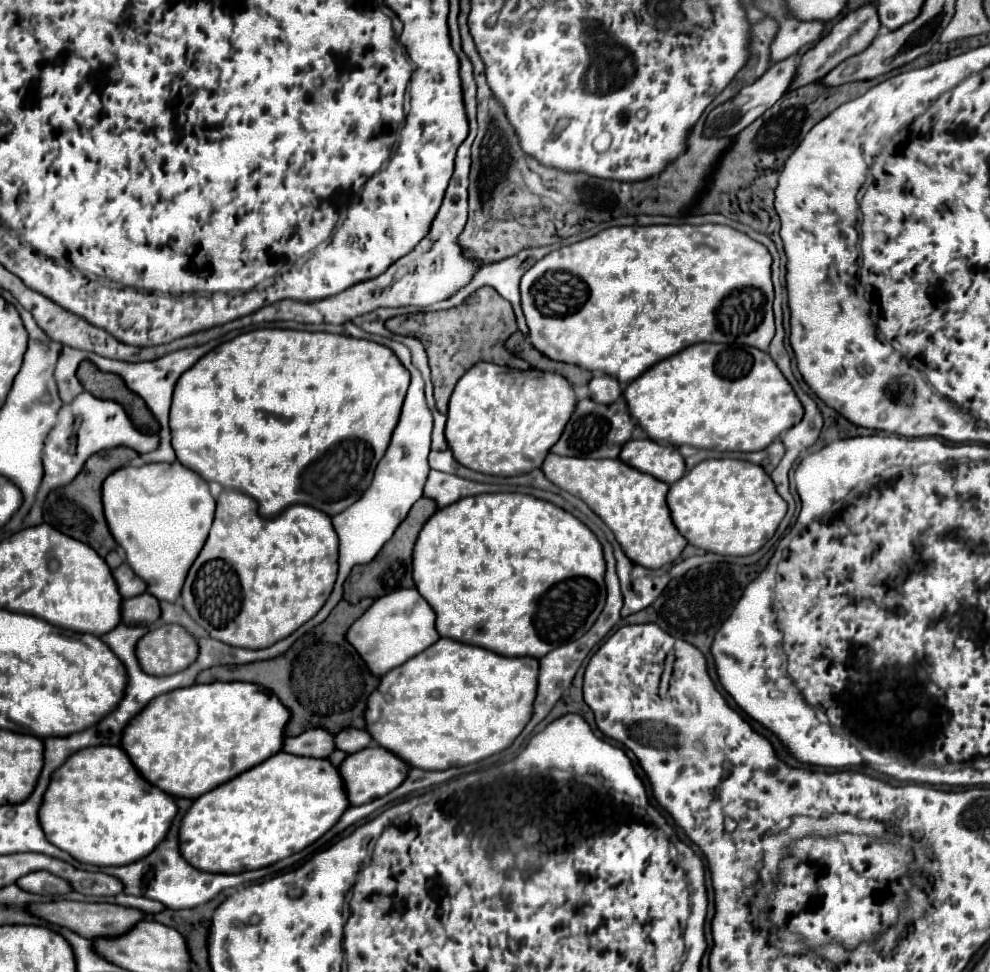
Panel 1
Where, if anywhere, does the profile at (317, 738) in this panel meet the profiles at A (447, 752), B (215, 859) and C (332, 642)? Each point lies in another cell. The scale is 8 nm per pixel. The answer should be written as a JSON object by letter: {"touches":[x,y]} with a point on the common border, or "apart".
{"A":"apart","B":{"touches":[303,755]},"C":{"touches":[309,730]}}

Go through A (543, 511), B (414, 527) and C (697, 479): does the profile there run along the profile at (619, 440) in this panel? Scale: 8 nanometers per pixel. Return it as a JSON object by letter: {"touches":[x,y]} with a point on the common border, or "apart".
{"A":"apart","B":"apart","C":"apart"}

